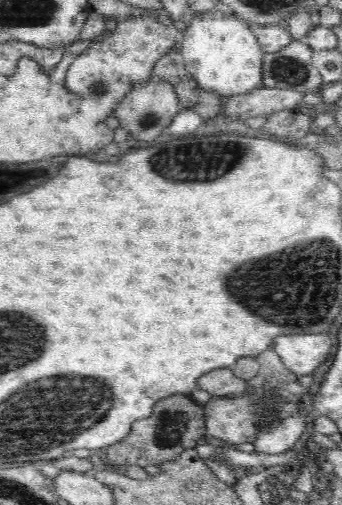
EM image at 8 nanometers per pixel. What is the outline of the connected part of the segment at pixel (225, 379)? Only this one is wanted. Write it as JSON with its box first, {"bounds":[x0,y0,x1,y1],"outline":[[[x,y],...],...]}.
{"bounds":[197,367,249,397],"outline":[[[232,367],[219,368],[204,373],[197,380],[197,387],[212,396],[233,397],[249,391],[246,380],[236,375]]]}

